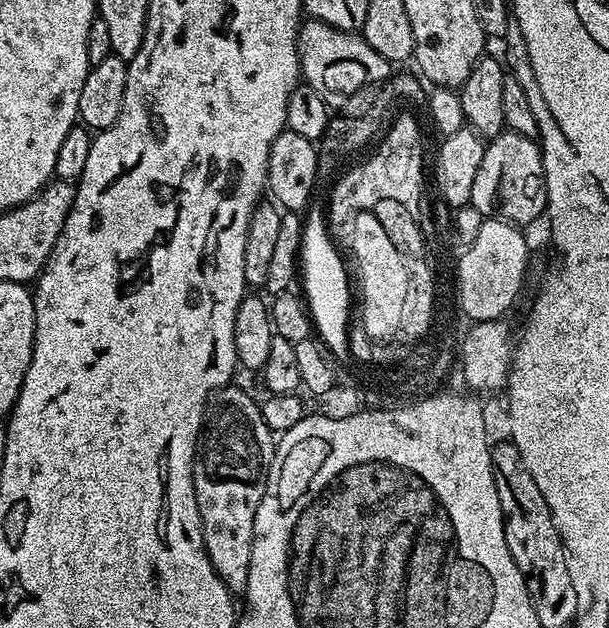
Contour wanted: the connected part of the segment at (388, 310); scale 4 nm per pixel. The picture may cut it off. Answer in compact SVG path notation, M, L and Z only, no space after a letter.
M373 209L355 213L350 228L350 250L358 265L358 282L362 285L362 326L365 337L392 336L400 328L404 300L408 295L409 272L402 254L396 252L388 232L384 232L380 220L376 220Z

